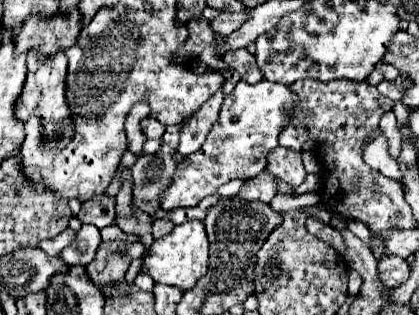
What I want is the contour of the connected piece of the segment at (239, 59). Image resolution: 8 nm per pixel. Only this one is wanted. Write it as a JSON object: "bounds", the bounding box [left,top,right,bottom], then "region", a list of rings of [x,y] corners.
{"bounds":[223,48,263,84],"region":[[[243,48],[243,50],[235,50],[235,52],[231,52],[231,54],[225,54],[225,56],[223,56],[223,62],[225,62],[235,74],[239,74],[245,82],[249,82],[249,84],[255,84],[255,82],[259,82],[259,80],[263,78],[263,74],[261,74],[259,68],[257,68],[255,56],[249,54],[245,48]]]}

